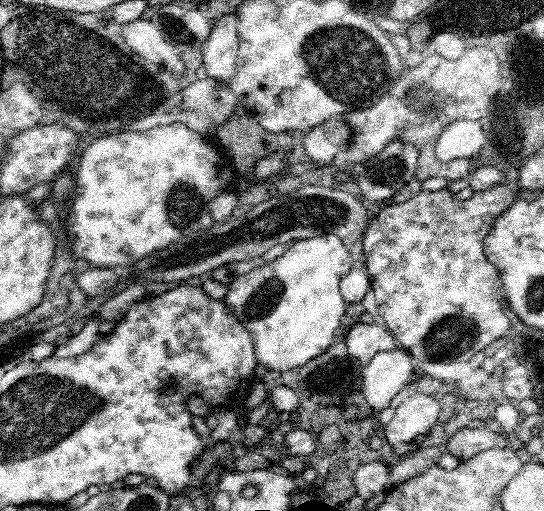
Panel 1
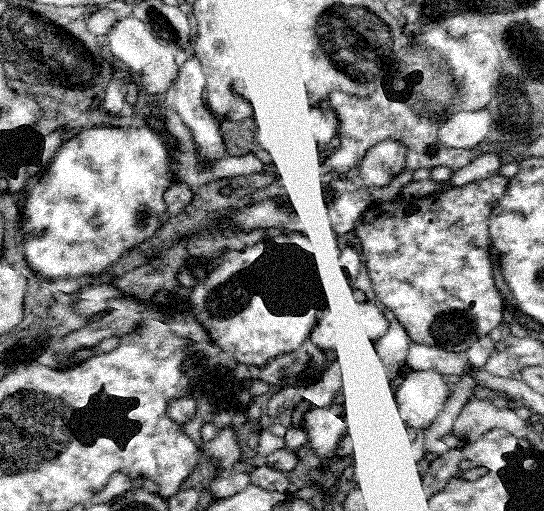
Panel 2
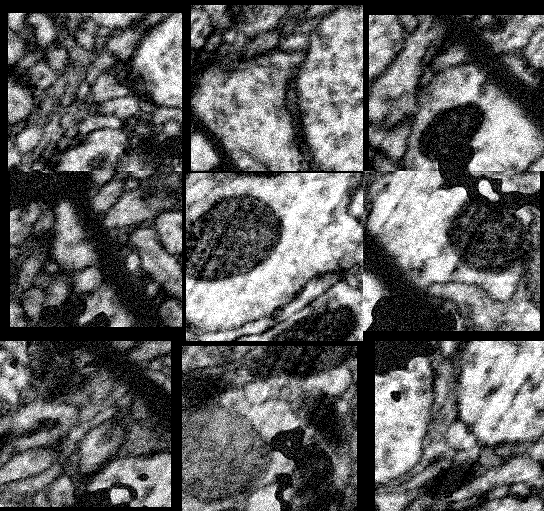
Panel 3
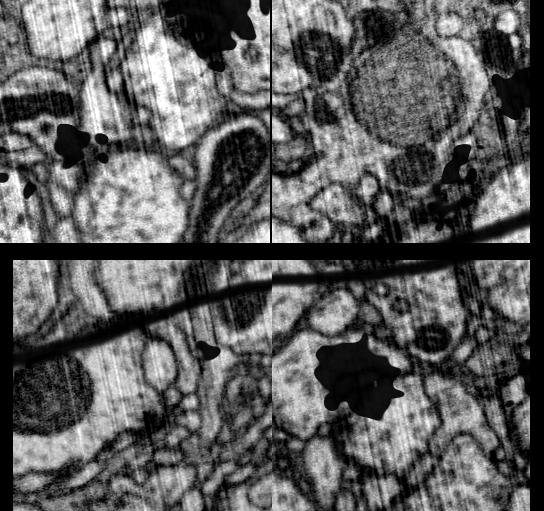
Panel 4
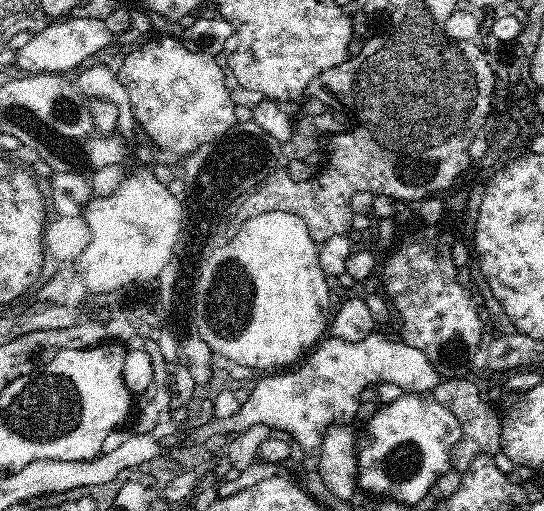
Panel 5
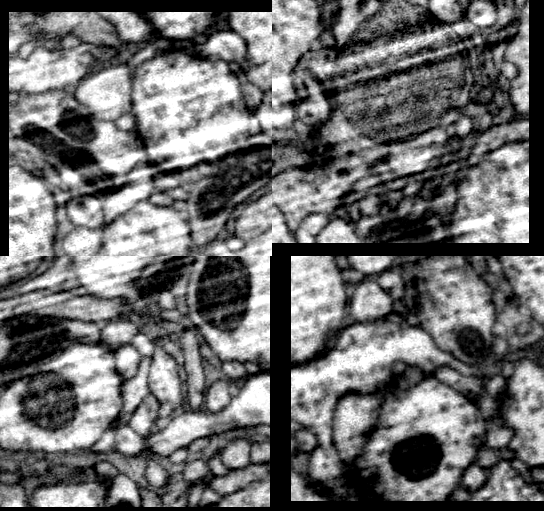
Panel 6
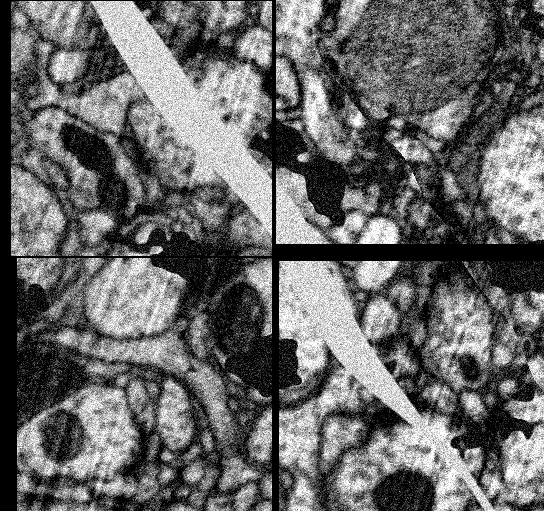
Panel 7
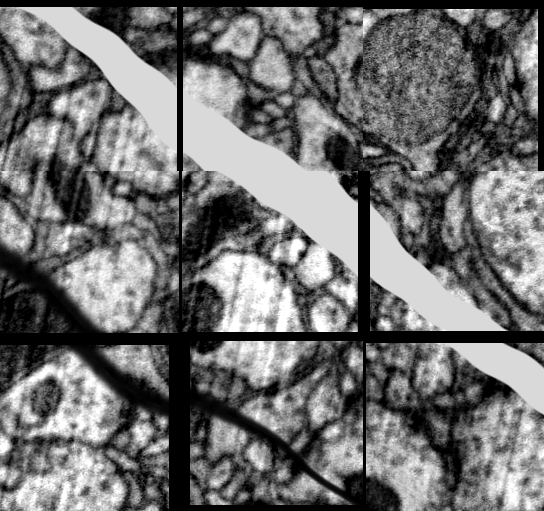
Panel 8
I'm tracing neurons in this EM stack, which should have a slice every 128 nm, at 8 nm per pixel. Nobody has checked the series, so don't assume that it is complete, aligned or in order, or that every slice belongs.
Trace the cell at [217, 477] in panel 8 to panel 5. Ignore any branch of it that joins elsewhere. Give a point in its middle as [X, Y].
[176, 491]

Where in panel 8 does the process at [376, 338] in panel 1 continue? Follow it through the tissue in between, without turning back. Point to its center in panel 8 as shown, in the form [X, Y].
[328, 317]

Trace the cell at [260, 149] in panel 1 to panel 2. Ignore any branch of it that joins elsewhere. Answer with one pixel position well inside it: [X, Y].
[240, 137]

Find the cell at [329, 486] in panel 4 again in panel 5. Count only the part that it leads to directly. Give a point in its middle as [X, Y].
[339, 463]

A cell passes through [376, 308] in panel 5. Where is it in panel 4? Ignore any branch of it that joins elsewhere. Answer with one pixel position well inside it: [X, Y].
[369, 313]

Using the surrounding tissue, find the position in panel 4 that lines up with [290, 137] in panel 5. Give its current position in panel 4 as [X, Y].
[278, 135]

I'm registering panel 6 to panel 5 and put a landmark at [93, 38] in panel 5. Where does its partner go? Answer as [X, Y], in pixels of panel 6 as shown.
[102, 49]

